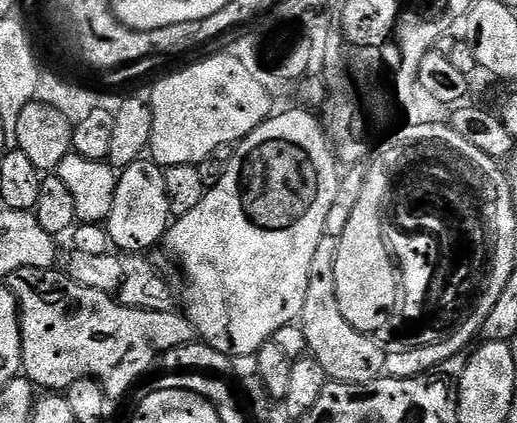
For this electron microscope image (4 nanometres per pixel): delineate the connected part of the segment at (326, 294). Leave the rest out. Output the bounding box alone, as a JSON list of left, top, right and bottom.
[299,236,386,385]

